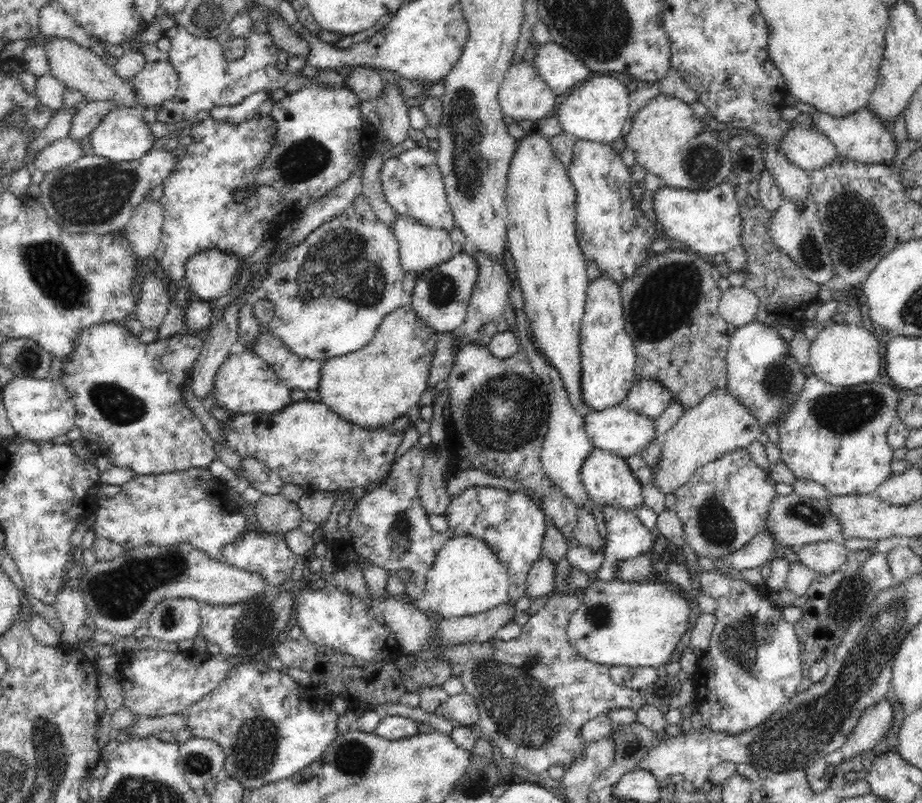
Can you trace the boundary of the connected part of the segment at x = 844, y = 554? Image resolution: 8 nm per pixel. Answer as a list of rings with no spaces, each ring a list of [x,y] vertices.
[[[822,541],[806,544],[796,550],[799,562],[819,574],[836,572],[848,558],[849,550],[844,542]]]

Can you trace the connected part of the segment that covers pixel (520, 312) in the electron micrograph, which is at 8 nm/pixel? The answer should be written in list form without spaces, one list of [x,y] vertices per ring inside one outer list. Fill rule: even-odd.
[[[518,281],[515,284],[510,284],[509,305],[512,306],[516,315],[516,322],[514,325],[514,333],[519,340],[520,349],[528,356],[530,364],[534,372],[540,379],[548,391],[548,401],[550,401],[549,418],[548,418],[548,433],[546,434],[544,443],[541,448],[541,465],[546,476],[552,481],[554,485],[562,489],[566,496],[574,503],[574,506],[582,508],[586,502],[589,501],[587,490],[581,483],[580,469],[582,464],[585,463],[586,457],[595,448],[585,431],[584,412],[576,409],[570,403],[570,397],[566,392],[566,387],[562,383],[562,377],[558,373],[558,369],[550,364],[546,356],[542,355],[542,351],[534,345],[532,341],[532,333],[530,333],[530,321],[526,317],[525,301],[523,298],[522,290]]]

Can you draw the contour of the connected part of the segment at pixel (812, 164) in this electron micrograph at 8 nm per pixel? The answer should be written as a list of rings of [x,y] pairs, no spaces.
[[[794,125],[779,140],[779,151],[796,167],[806,171],[823,168],[840,158],[835,144],[816,128]]]

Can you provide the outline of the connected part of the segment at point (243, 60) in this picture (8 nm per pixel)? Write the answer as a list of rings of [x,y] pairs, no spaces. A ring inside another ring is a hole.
[[[242,9],[234,15],[226,30],[212,38],[194,36],[182,25],[170,28],[164,32],[164,36],[170,38],[169,61],[178,73],[178,88],[176,94],[160,106],[157,112],[158,122],[174,124],[182,120],[195,121],[200,110],[240,104],[250,94],[261,90],[271,94],[289,81],[277,66],[280,49],[274,44],[270,33],[254,29],[254,21],[250,18],[248,9]],[[236,38],[245,38],[247,43],[244,54],[235,61],[224,60],[224,42]]]

